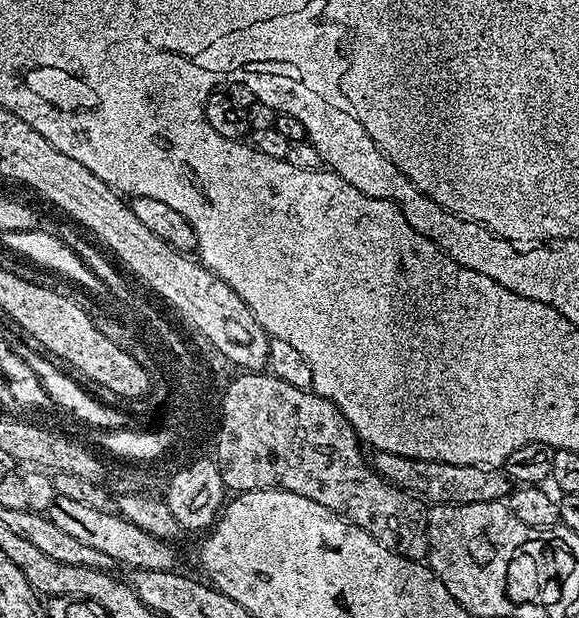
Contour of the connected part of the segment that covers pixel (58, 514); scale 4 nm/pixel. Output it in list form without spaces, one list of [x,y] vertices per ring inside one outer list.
[[[54,496],[47,516],[55,523],[55,527],[63,527],[79,543],[87,543],[87,547],[95,547],[95,551],[103,551],[103,555],[111,555],[111,559],[118,565],[129,565],[133,569],[167,569],[172,570],[173,553],[170,542],[159,537],[153,537],[143,531],[135,523],[117,513],[95,511],[95,507],[87,507],[83,503],[75,503],[75,499]]]

